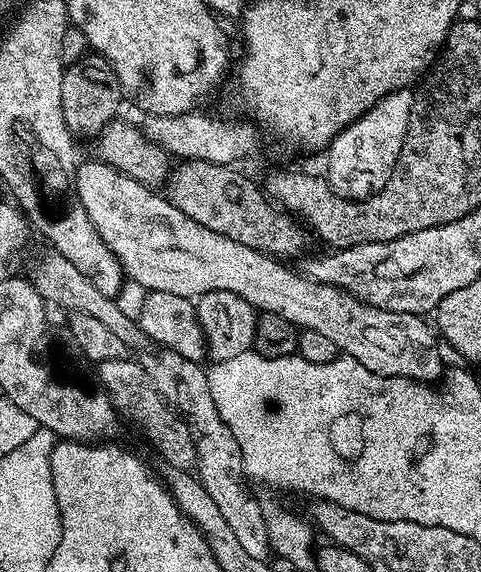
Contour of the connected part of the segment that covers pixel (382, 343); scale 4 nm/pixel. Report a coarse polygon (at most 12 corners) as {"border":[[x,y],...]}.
{"border":[[92,158],[73,196],[147,292],[225,290],[365,370],[435,382],[424,317],[381,310]]}

